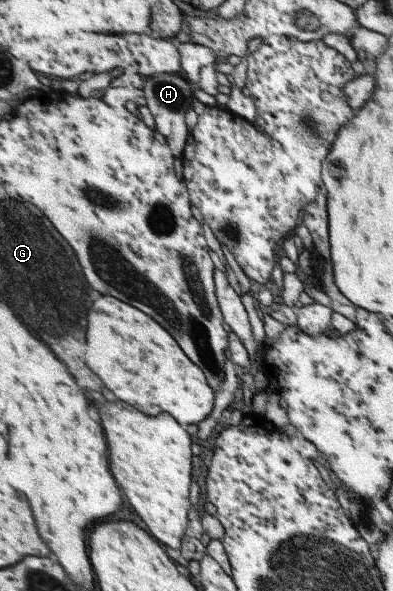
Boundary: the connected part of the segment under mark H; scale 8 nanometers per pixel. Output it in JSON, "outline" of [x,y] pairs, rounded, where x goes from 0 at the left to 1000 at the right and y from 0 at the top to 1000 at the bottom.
{"outline":[[[399,124],[384,127],[384,134],[372,137],[364,151],[374,157],[374,179],[394,191],[399,220],[425,234],[435,234],[435,250],[445,254],[445,264],[466,264],[471,247],[486,230],[486,220],[476,210],[476,193],[491,183],[491,169],[496,169],[491,146],[458,125]]]}

